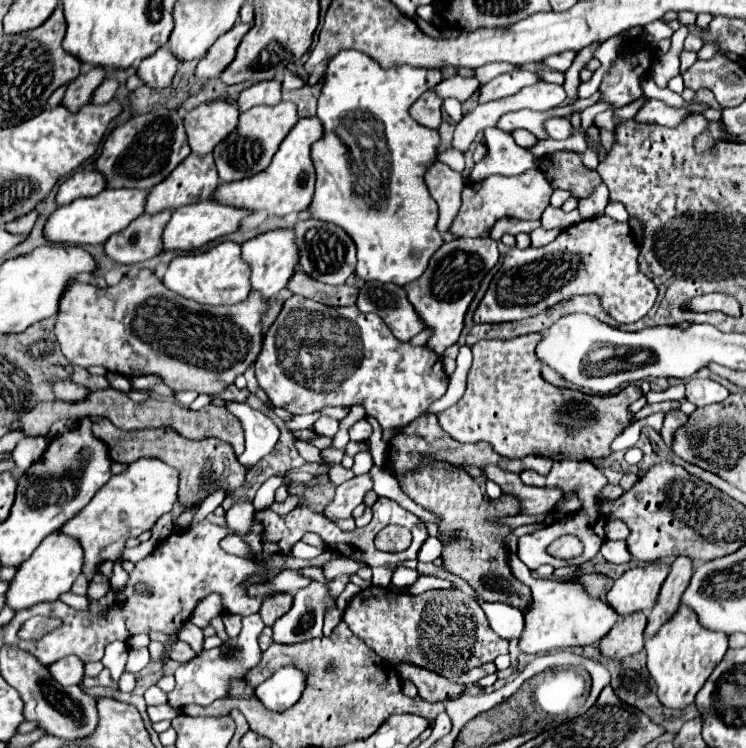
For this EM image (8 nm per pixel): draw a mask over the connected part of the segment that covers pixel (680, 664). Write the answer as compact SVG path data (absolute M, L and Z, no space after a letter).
M680 605L678 613L664 627L660 627L652 639L646 641L648 671L658 685L658 701L668 709L688 707L710 677L710 671L722 661L726 649L728 639L724 633L700 627L696 615L692 615L688 607Z

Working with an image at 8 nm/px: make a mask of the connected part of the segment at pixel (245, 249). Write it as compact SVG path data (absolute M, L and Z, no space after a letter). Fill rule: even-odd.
M274 229L262 233L242 245L242 261L250 267L250 285L254 291L260 291L264 297L276 295L280 289L286 287L292 271L298 265L296 259L296 243L292 229Z

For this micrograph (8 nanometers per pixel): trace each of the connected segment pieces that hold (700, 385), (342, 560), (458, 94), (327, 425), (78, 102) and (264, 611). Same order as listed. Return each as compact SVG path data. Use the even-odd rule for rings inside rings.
M692 377L686 381L686 399L696 407L706 407L712 403L720 403L728 397L728 389L712 379Z
M338 557L338 559L324 565L324 577L334 579L334 577L344 575L344 573L356 573L364 565L366 565L364 561L358 561L358 559L352 559L352 557Z
M450 77L450 79L440 81L436 87L432 87L432 91L434 91L436 95L440 95L442 99L446 99L446 97L456 97L458 101L464 101L464 99L468 99L478 87L480 87L480 81L478 81L476 77L470 77L470 79Z
M322 415L320 419L316 419L316 421L314 421L312 429L314 429L316 433L320 433L320 435L334 437L334 435L336 435L336 431L340 429L340 421L336 421L336 419L328 417L328 415Z
M100 67L90 69L84 75L78 75L66 89L66 95L62 99L62 105L68 111L78 111L82 105L86 105L92 97L92 93L96 91L96 87L102 83L104 79L104 71L100 71Z
M280 593L266 597L260 607L260 617L266 625L274 625L276 619L280 619L284 613L288 613L292 607L292 595L290 593Z

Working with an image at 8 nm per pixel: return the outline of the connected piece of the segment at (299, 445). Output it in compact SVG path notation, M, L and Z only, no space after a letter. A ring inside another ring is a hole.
M296 441L296 449L298 449L298 453L300 453L300 457L304 457L306 461L316 461L316 463L324 463L322 459L320 459L320 451L314 447L314 445L310 445L310 443L304 443L304 441Z

